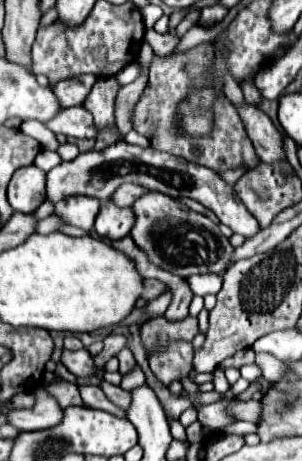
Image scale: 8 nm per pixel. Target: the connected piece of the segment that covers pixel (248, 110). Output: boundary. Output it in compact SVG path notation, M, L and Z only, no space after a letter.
M247 102L237 106L237 112L241 114L239 118L243 120L247 134L251 136L251 142L261 162L277 162L285 158L281 132L273 126L271 118L265 112Z

